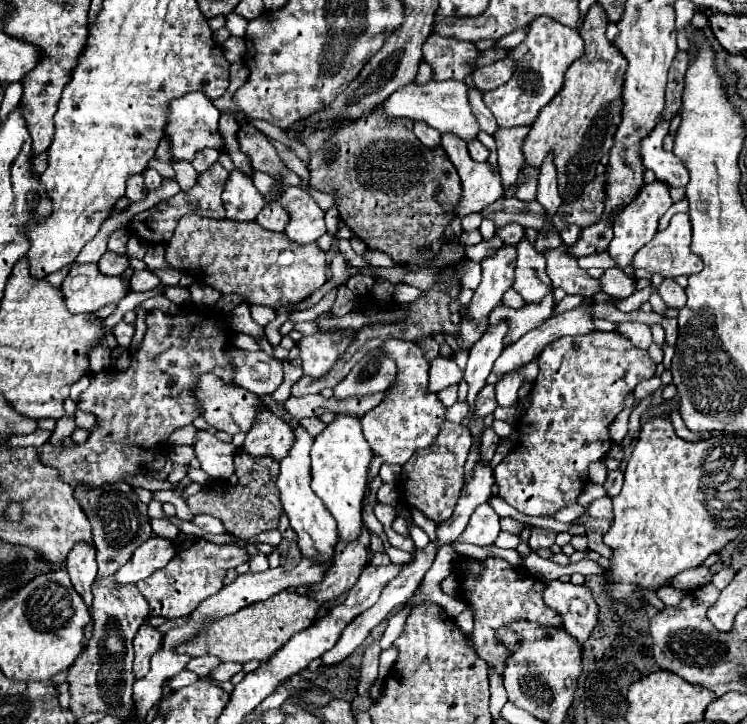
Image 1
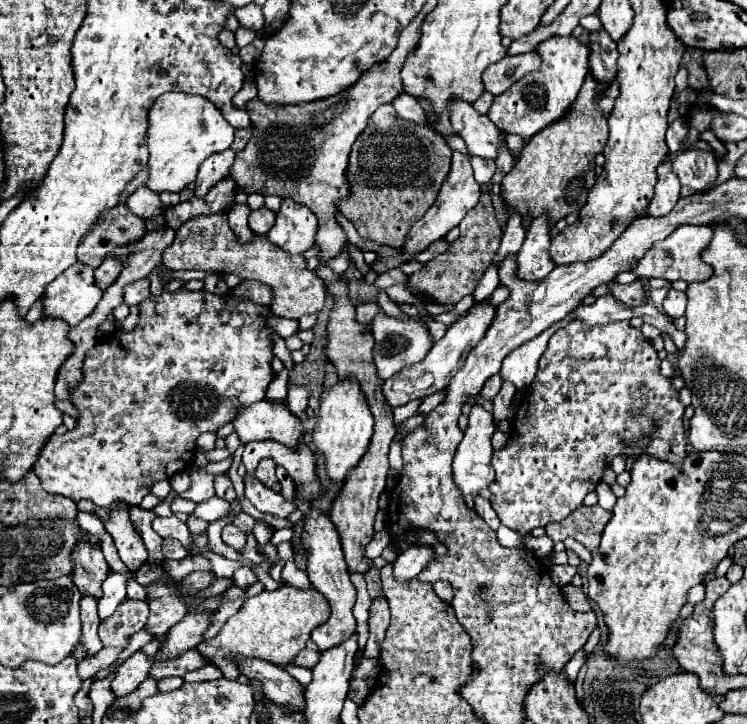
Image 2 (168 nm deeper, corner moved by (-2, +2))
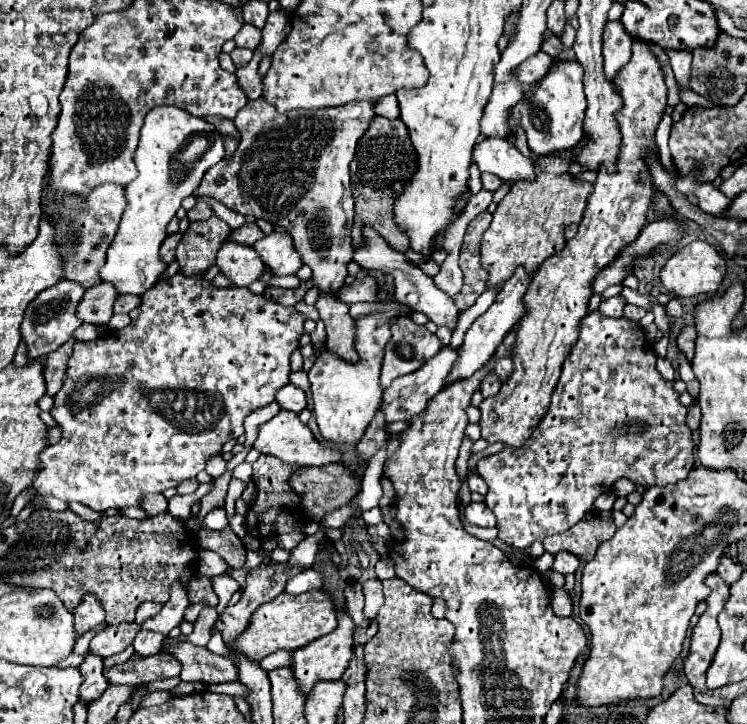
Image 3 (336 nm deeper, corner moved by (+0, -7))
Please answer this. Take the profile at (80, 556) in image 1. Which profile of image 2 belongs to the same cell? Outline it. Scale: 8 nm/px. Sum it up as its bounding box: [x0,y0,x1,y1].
[80,595,102,655]

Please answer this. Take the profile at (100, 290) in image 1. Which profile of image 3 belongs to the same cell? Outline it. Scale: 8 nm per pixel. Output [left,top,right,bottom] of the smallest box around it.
[20,280,84,360]

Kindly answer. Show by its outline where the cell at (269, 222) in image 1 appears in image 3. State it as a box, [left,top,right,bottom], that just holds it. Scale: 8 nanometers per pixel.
[228,224,264,246]

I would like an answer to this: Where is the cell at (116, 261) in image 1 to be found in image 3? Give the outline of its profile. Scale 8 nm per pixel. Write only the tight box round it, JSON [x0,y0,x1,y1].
[78,284,116,324]

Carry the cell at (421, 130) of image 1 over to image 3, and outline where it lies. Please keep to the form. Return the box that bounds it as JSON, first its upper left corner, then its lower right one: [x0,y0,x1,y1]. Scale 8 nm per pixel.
[374,96,398,118]

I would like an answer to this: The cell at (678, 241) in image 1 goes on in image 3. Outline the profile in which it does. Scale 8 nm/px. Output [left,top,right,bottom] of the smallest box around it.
[660,242,726,296]

